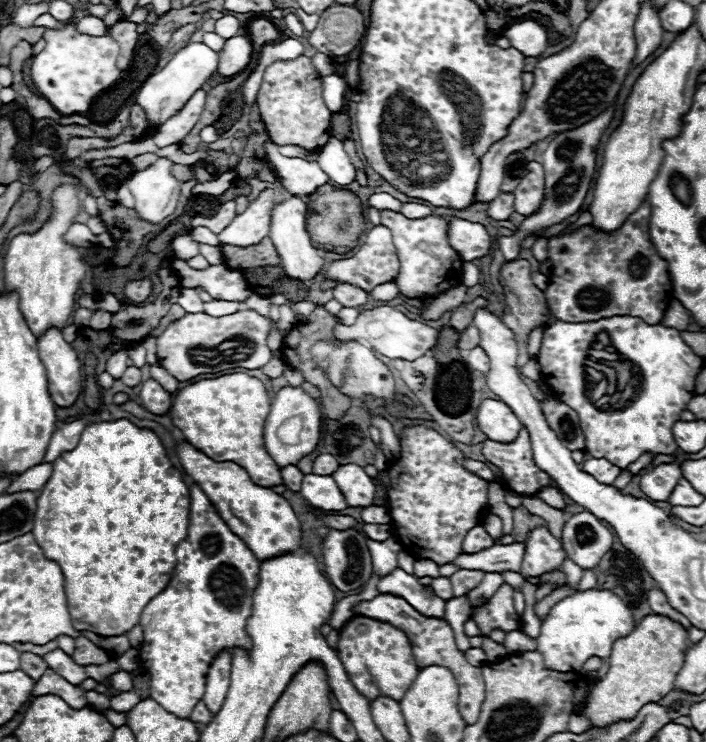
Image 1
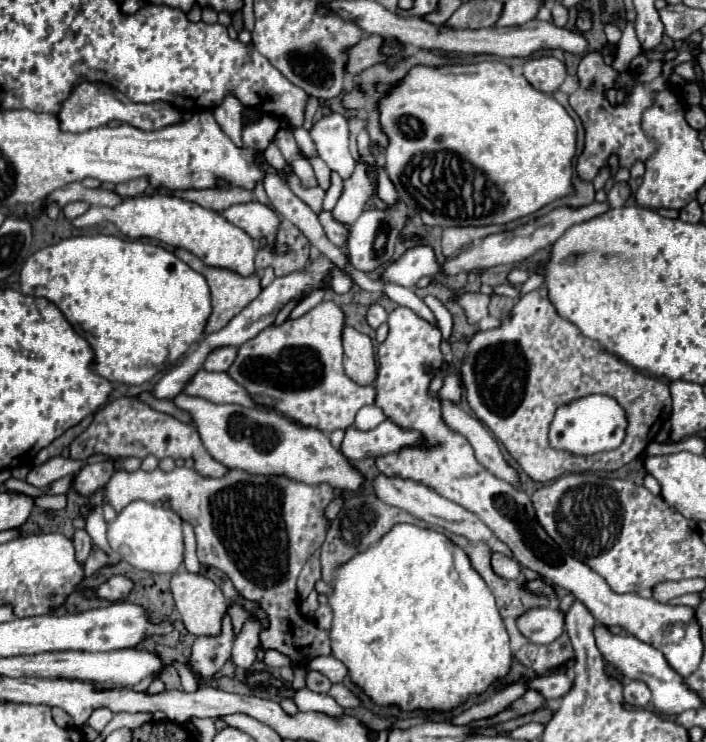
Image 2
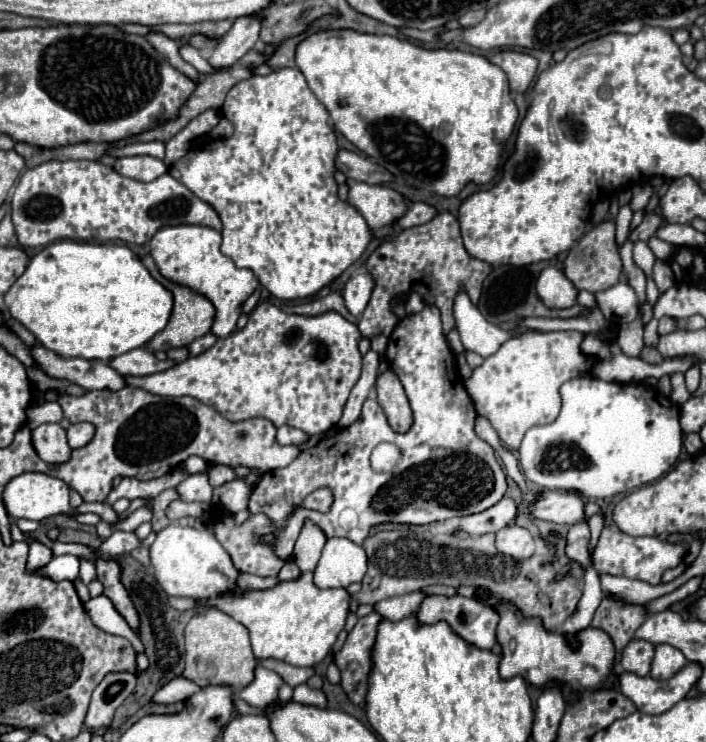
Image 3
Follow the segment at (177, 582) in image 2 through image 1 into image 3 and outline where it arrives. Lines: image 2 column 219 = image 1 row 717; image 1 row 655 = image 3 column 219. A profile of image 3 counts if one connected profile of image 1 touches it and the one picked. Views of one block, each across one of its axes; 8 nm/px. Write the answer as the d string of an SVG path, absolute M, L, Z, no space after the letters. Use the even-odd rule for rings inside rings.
M206 608L200 610L186 626L186 670L184 676L198 686L230 686L234 690L242 690L254 680L254 670L258 666L256 656L250 648L248 630L244 624L236 622L228 614Z

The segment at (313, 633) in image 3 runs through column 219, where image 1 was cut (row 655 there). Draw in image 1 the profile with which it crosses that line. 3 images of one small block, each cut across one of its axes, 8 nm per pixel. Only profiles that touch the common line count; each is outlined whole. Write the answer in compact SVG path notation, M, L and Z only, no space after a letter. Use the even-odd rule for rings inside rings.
M586 590L576 592L552 606L546 620L542 622L540 636L536 638L536 652L542 654L548 670L576 670L580 672L584 662L592 656L608 658L618 638L628 636L634 630L632 610L610 590Z

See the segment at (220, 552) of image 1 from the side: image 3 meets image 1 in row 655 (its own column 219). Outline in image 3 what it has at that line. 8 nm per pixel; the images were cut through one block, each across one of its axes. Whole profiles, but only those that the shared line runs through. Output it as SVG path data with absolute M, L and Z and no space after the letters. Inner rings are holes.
M278 68L274 70L270 76L250 76L248 80L238 82L236 86L230 88L224 106L222 106L222 116L226 116L232 124L234 124L234 134L226 140L220 142L212 142L208 146L202 146L198 150L190 150L186 156L182 156L178 162L174 162L168 170L170 176L174 176L178 182L182 182L188 190L192 190L200 200L204 200L206 204L210 204L220 220L222 220L222 252L234 260L234 264L238 268L248 268L254 272L254 276L258 278L258 282L276 298L280 300L300 300L300 298L308 298L310 294L316 294L320 288L324 288L330 280L338 278L348 266L352 266L362 252L366 250L368 242L372 240L372 234L366 226L366 220L362 220L362 214L350 204L338 198L338 184L334 180L336 174L336 156L338 156L338 140L334 134L334 128L328 120L328 112L326 108L318 102L318 98L310 92L306 78L302 76L302 72L298 72L298 68Z

